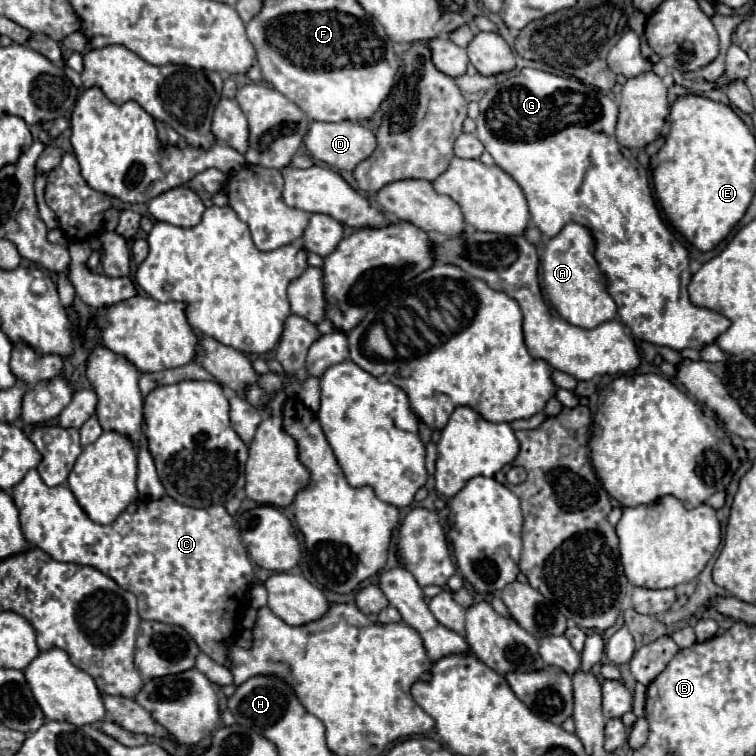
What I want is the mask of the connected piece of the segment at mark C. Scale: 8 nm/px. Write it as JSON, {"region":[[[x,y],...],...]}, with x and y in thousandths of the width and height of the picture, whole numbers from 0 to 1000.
{"region":[[[38,622],[33,632],[17,646],[20,667],[28,677],[28,696],[33,712],[41,722],[54,725],[75,743],[97,743],[128,751],[147,767],[152,767],[163,780],[171,780],[184,794],[184,815],[189,820],[221,823],[242,828],[261,849],[261,854],[287,878],[308,881],[306,854],[308,854],[308,828],[306,836],[298,833],[295,817],[300,802],[319,802],[327,791],[329,772],[335,767],[335,749],[321,722],[316,696],[300,680],[295,669],[253,672],[237,667],[226,656],[210,661],[184,661],[181,677],[160,677],[152,690],[136,696],[123,690],[112,675],[104,669],[102,659],[89,643],[62,643],[49,622]]]}

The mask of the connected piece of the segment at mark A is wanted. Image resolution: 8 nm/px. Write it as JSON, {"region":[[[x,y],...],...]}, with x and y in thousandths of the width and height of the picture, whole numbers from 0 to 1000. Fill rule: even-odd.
{"region":[[[755,294],[734,315],[729,315],[714,340],[713,356],[728,405],[753,429],[779,437],[813,421],[816,405],[803,386],[800,368],[787,344],[787,317],[776,299]]]}

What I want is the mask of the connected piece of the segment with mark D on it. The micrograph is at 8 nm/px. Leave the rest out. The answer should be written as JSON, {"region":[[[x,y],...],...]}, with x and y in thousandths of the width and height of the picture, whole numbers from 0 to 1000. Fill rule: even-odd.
{"region":[[[411,161],[406,183],[403,183],[403,193],[417,212],[425,212],[435,220],[464,228],[470,225],[475,214],[485,212],[496,201],[499,183],[488,169],[472,161],[446,161],[446,164],[443,161]]]}

